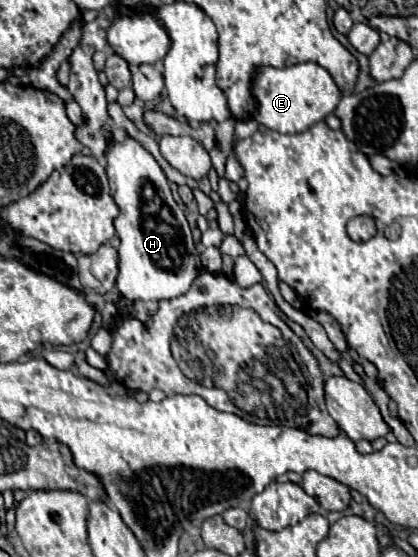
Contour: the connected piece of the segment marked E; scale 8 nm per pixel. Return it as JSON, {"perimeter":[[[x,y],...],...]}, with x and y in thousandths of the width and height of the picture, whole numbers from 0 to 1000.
{"perimeter":[[[706,115],[687,122],[620,122],[605,144],[605,172],[615,180],[610,215],[648,233],[672,241],[725,237],[730,230],[768,219],[782,205],[797,201],[806,180],[816,176],[816,162],[763,115]]]}

